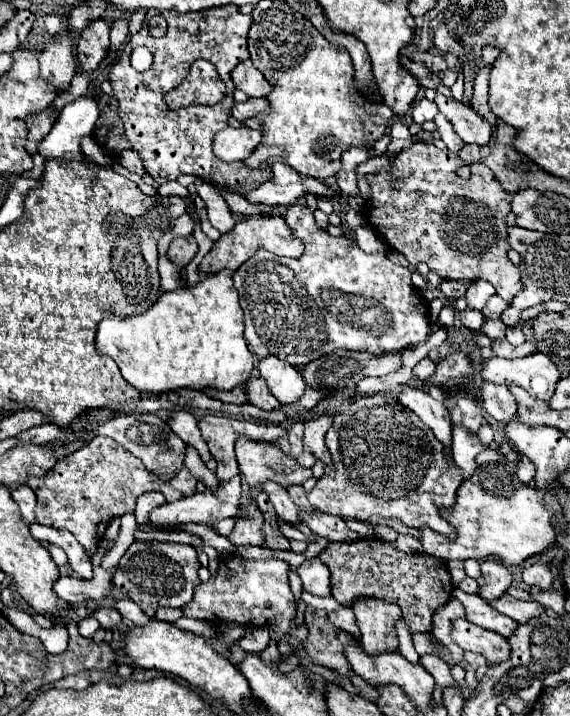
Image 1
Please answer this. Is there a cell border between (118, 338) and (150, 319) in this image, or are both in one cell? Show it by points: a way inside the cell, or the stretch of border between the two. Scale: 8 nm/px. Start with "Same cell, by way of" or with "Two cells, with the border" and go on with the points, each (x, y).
Same cell, by way of (135, 336)

